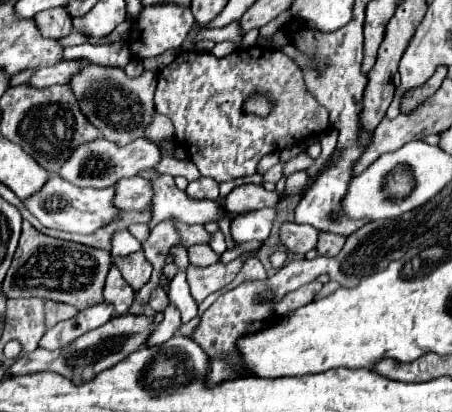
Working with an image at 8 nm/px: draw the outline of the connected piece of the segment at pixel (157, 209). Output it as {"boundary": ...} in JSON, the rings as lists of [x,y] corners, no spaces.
{"boundary":[[[159,175],[151,179],[153,187],[153,217],[149,223],[149,231],[163,219],[175,217],[183,223],[207,223],[217,221],[221,217],[229,217],[219,201],[197,201],[189,199],[185,191],[179,191],[175,187],[175,181],[171,175]]]}

